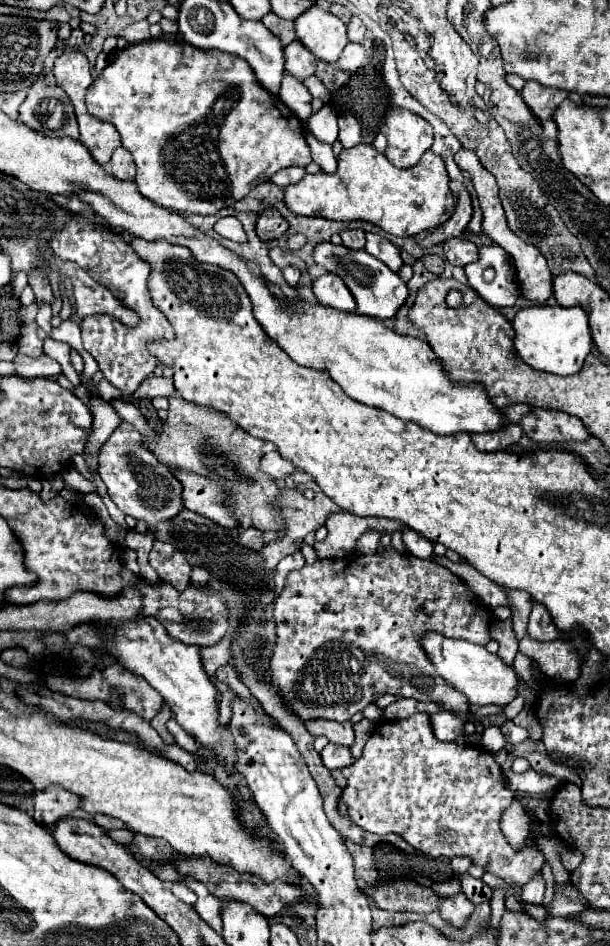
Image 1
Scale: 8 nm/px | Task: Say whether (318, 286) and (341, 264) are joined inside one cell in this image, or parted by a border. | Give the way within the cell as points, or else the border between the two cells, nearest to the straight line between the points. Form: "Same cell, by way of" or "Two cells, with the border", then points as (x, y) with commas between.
Two cells, with the border (326, 272), (334, 273), (343, 279), (344, 284), (351, 290), (352, 296), (355, 298), (357, 304), (356, 312)

